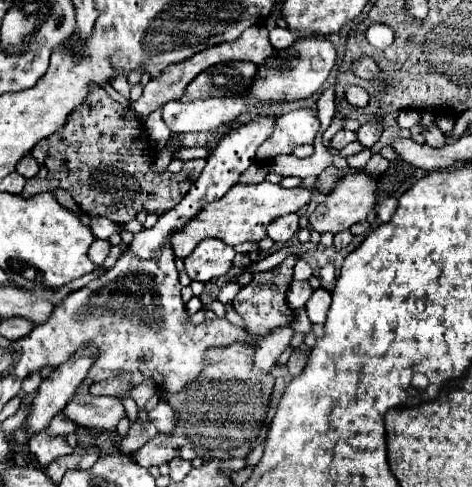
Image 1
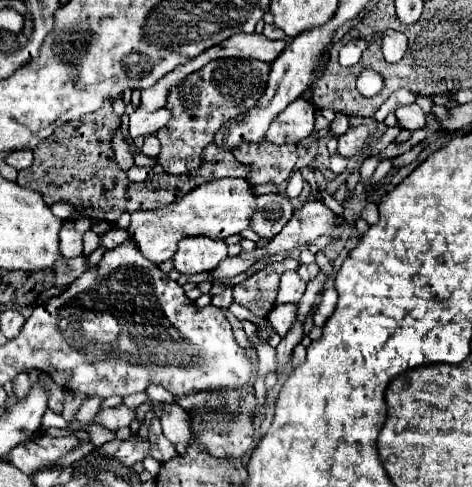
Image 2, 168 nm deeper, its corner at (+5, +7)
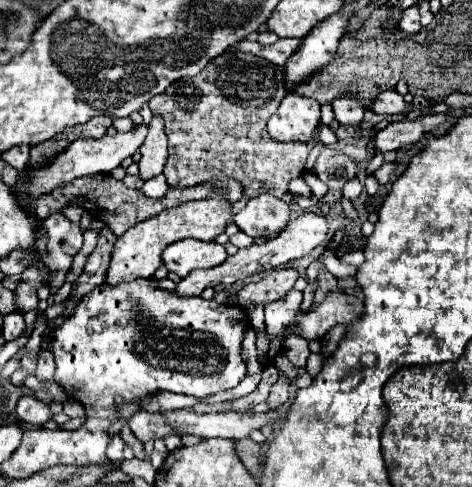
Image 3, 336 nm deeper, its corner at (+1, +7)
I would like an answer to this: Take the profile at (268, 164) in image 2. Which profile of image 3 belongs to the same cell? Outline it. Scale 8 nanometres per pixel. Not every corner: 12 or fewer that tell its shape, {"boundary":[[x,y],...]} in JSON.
{"boundary":[[227,50],[149,100],[169,186],[243,196],[305,172],[267,132],[285,70]]}

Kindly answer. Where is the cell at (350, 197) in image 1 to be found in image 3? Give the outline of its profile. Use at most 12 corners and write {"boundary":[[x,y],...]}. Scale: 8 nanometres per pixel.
{"boundary":[[327,218],[291,220],[263,246],[241,248],[223,264],[189,272],[173,290],[201,296],[285,266],[327,238]]}

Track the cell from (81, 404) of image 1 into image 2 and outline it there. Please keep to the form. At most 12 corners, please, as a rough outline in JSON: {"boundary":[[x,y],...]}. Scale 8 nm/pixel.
{"boundary":[[119,404],[99,410],[93,422],[115,432],[129,426],[135,412]]}

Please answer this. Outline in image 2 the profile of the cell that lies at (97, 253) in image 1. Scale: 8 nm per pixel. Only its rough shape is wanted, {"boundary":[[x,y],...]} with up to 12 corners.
{"boundary":[[89,218],[65,220],[61,228],[61,254],[83,254],[83,234]]}

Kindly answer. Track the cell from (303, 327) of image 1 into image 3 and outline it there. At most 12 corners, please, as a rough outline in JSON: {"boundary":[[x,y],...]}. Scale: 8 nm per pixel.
{"boundary":[[281,374],[267,398],[269,408],[289,400],[289,380]]}

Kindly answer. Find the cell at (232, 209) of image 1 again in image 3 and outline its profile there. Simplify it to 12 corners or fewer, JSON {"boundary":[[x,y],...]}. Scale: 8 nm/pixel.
{"boundary":[[213,192],[117,238],[105,284],[151,278],[183,238],[211,242],[233,218]]}

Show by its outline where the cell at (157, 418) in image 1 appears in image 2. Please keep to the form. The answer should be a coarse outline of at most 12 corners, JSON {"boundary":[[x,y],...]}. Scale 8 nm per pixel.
{"boundary":[[163,404],[161,428],[173,444],[189,444],[193,430],[187,412]]}

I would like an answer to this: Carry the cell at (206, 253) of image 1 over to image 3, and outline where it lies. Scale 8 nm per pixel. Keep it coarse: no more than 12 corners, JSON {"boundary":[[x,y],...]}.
{"boundary":[[179,240],[163,252],[163,264],[179,278],[213,268],[227,258],[217,242]]}

